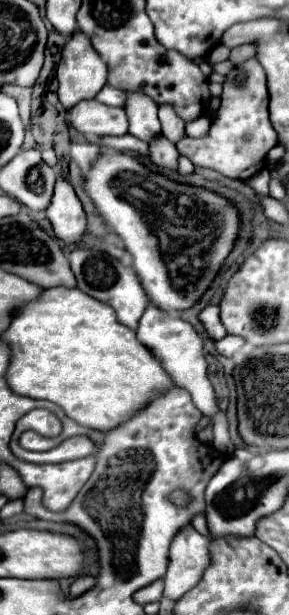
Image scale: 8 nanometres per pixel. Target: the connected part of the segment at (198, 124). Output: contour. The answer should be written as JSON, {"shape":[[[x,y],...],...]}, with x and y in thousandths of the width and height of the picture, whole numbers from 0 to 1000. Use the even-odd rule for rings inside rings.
{"shape":[[[699,184],[671,197],[644,200],[644,220],[657,220],[657,223],[699,223],[699,220],[720,216],[720,207],[727,207],[727,190],[713,184]]]}

